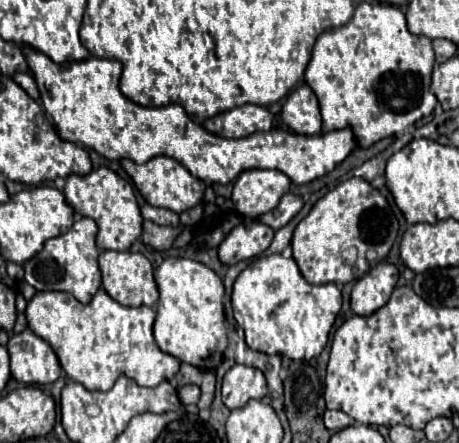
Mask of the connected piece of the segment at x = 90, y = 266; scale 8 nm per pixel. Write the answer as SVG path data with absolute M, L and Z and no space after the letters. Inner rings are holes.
M82 217L74 221L72 229L64 235L48 239L44 243L44 249L36 255L36 259L30 259L24 263L24 281L30 283L36 291L66 291L72 293L80 303L90 303L94 293L102 285L102 275L98 269L98 247L96 247L96 233L98 225L94 219ZM64 267L66 267L66 277L64 277Z

